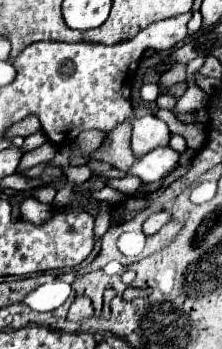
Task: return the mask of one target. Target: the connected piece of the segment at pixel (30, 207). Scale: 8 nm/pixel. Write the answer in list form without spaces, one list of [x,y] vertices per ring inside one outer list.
[[[34,197],[24,199],[24,201],[22,201],[22,205],[20,205],[22,217],[24,217],[26,221],[30,221],[30,223],[44,223],[44,221],[52,215],[52,211],[50,211],[50,209],[52,209],[50,205],[44,205],[44,203],[36,201]]]

